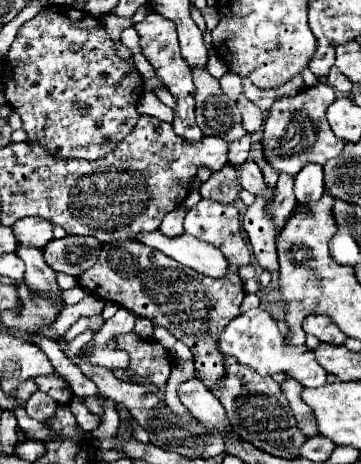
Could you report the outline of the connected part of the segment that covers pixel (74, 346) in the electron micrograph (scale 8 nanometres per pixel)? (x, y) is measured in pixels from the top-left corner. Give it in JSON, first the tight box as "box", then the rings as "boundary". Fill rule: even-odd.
{"box":[65,330,93,354],"boundary":[[[87,330],[87,332],[83,332],[83,334],[79,334],[75,340],[71,340],[69,342],[69,346],[67,346],[67,350],[65,350],[65,354],[77,354],[91,338],[93,338],[93,330]]]}

